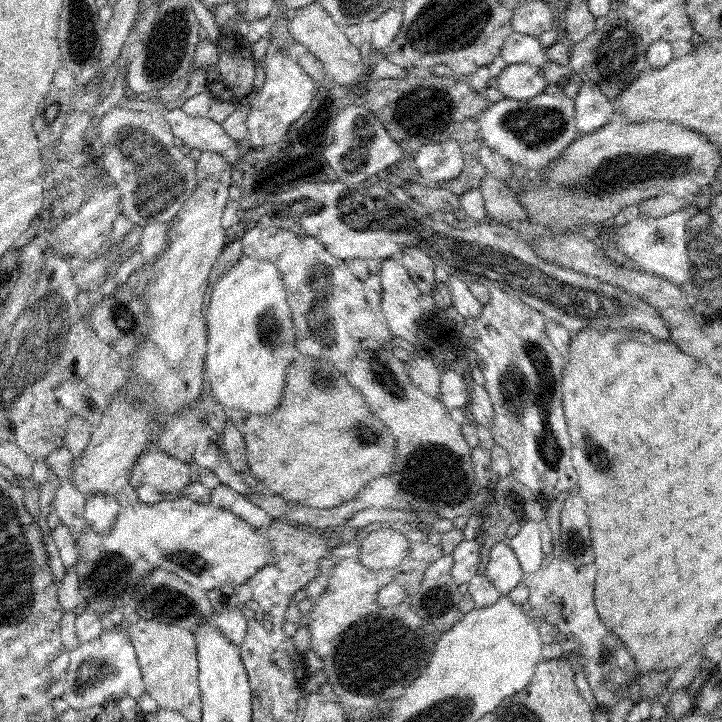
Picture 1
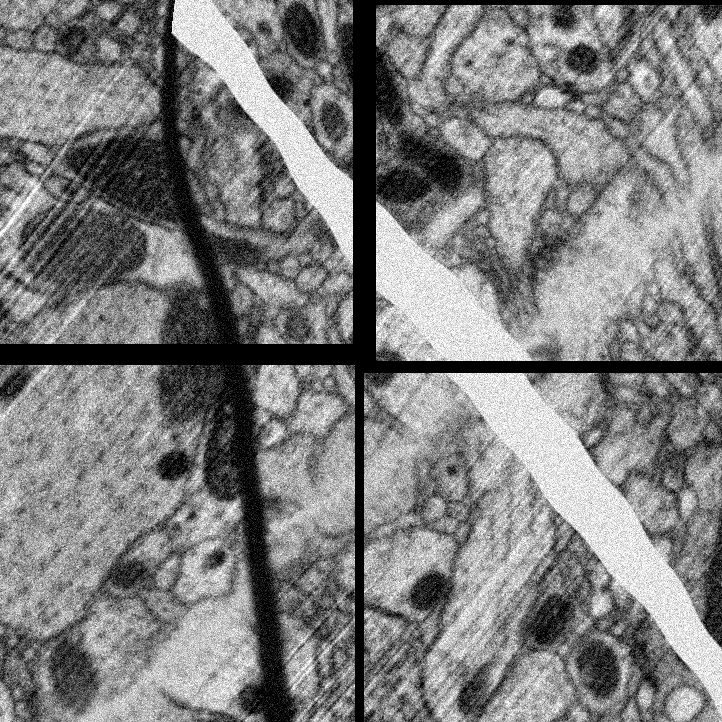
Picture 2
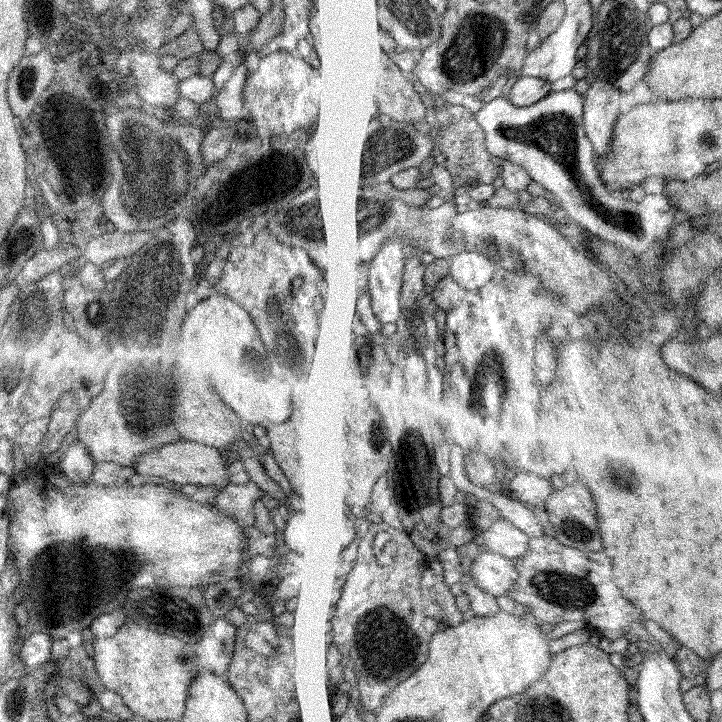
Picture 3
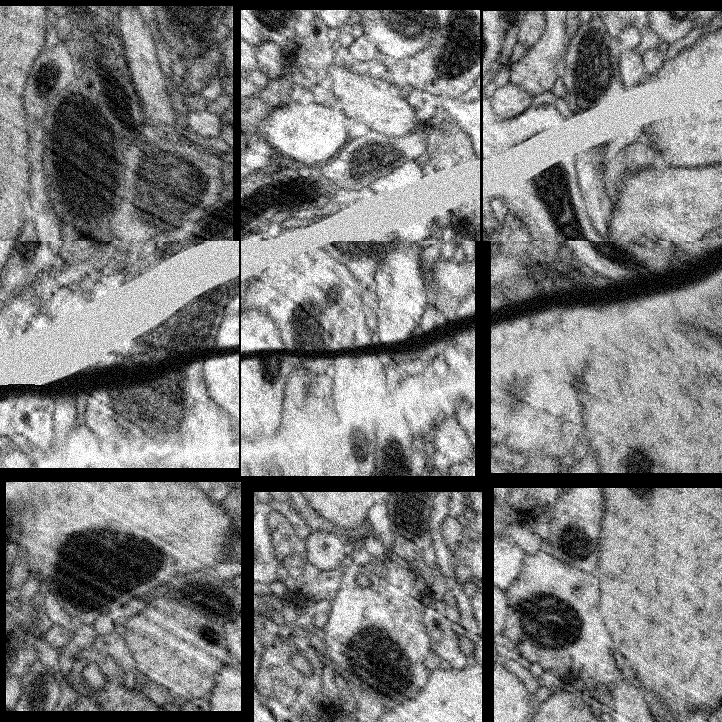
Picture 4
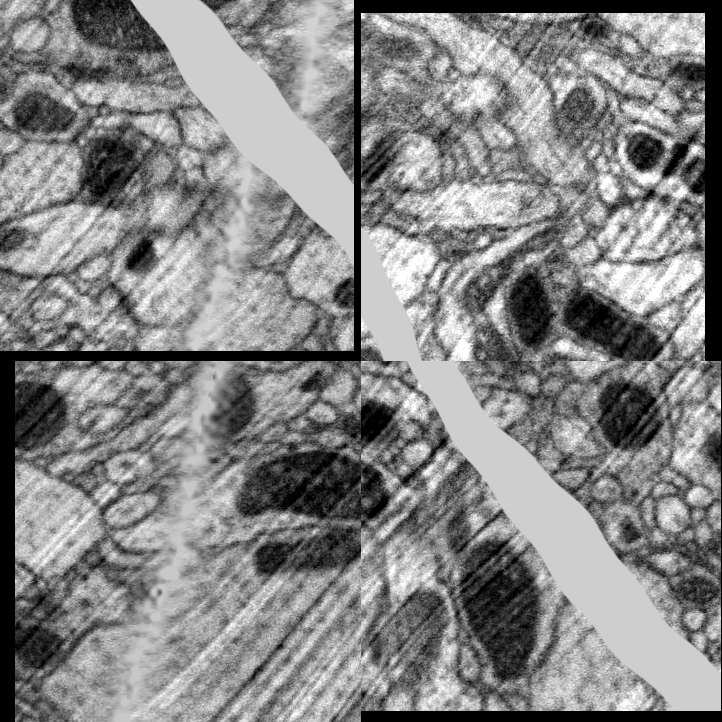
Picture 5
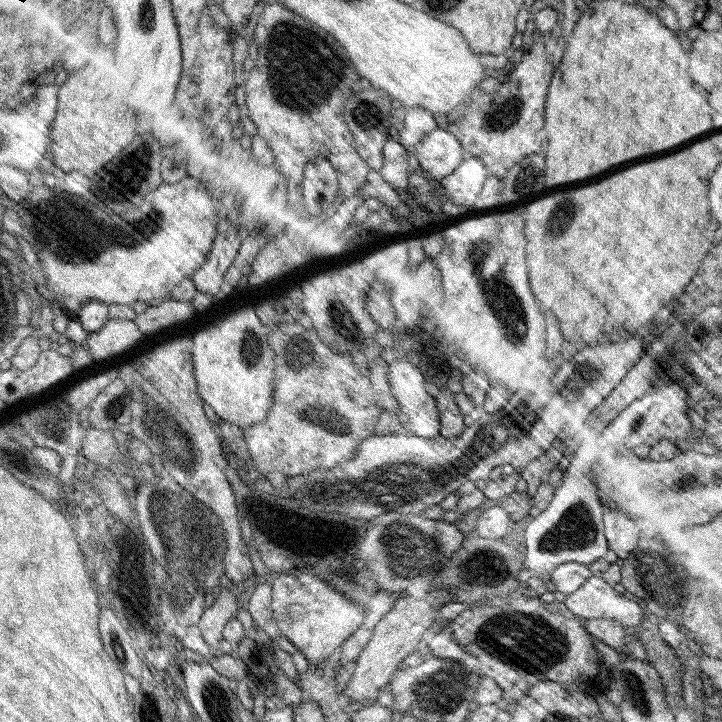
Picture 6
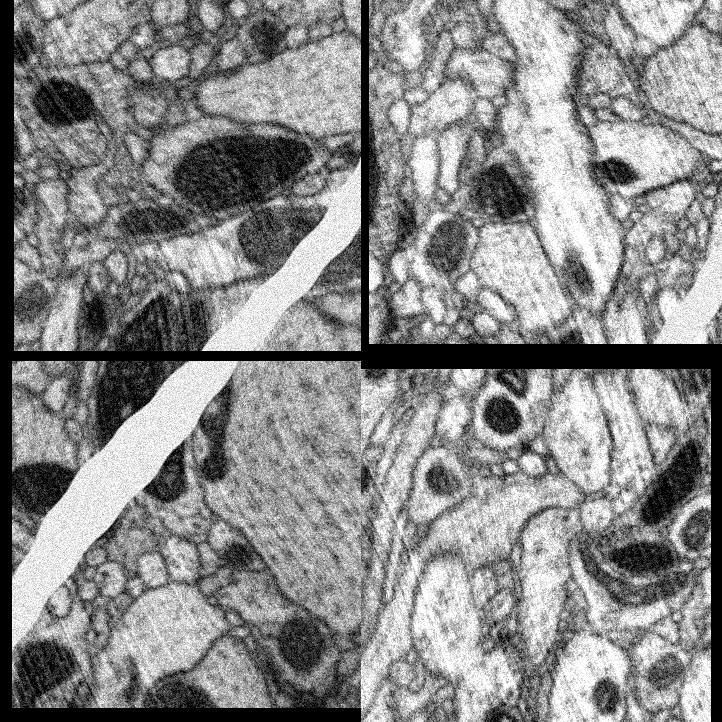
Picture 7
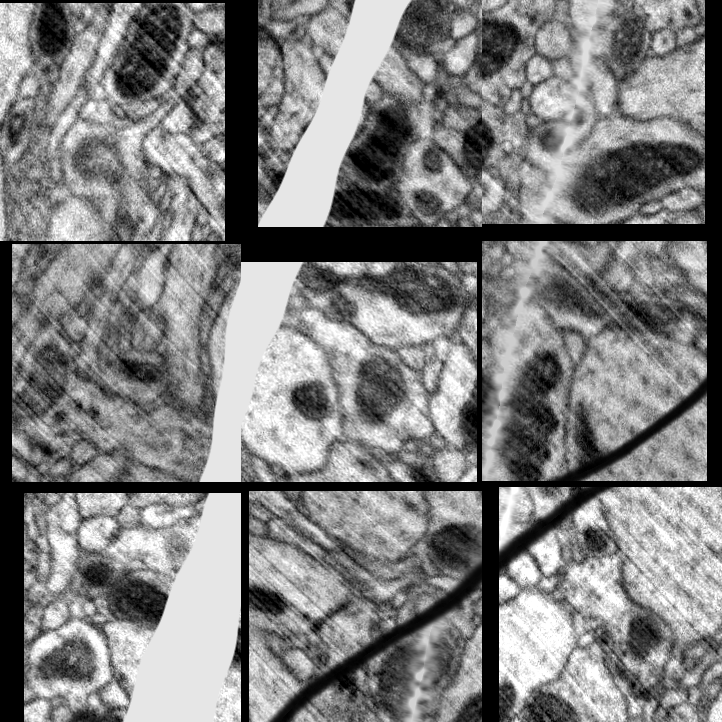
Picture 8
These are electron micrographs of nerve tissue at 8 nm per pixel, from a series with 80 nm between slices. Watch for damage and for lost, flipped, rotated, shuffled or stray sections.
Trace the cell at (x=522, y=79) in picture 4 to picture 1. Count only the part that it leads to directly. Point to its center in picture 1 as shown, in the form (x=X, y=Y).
(x=520, y=49)

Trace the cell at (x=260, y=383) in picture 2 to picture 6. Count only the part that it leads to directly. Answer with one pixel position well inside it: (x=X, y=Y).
(x=413, y=393)

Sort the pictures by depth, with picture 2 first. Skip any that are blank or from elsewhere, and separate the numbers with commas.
2, 7, 5, 8, 1, 6, 3, 4

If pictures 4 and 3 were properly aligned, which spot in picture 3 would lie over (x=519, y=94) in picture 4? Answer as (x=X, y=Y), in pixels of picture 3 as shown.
(x=533, y=88)

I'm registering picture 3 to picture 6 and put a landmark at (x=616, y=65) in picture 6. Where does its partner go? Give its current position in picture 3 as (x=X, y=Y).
(x=706, y=593)

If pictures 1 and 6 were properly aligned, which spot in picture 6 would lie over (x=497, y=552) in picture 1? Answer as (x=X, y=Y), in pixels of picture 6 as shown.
(x=433, y=174)

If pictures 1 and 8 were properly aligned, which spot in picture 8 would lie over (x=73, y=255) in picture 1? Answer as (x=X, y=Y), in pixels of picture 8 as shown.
(x=65, y=303)

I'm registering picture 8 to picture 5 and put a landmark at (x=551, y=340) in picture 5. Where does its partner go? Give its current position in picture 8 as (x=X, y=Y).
(x=403, y=197)

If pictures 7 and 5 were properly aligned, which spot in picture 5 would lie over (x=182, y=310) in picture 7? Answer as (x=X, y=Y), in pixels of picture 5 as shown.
(x=371, y=520)

